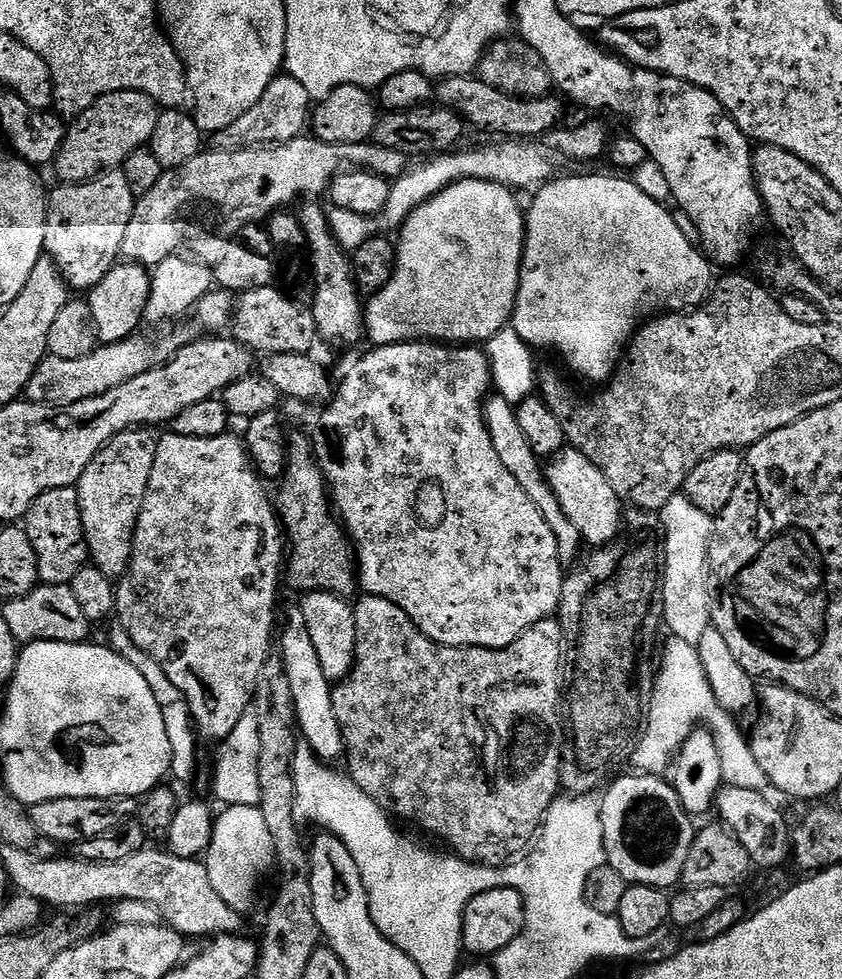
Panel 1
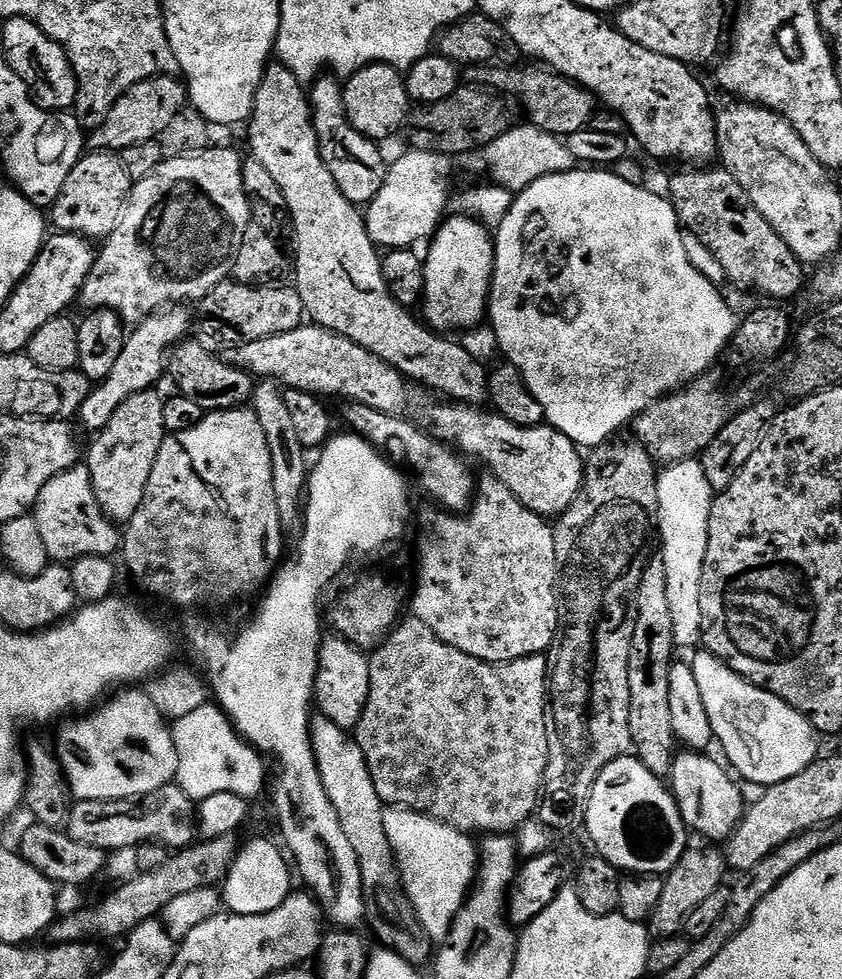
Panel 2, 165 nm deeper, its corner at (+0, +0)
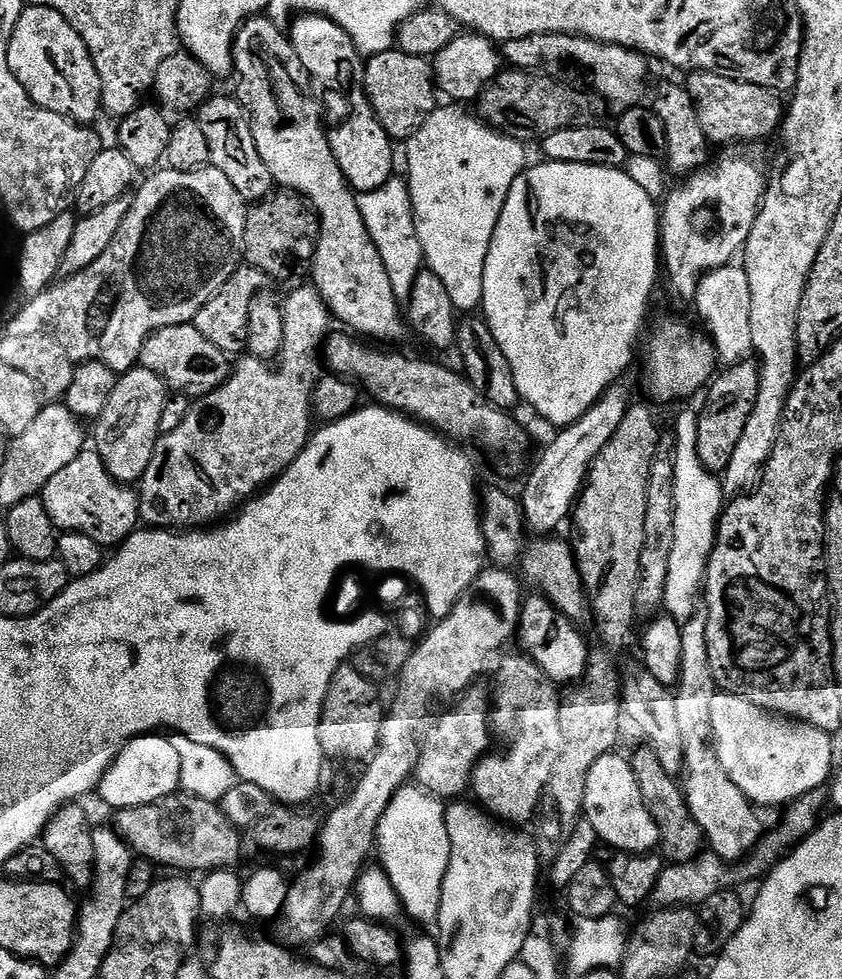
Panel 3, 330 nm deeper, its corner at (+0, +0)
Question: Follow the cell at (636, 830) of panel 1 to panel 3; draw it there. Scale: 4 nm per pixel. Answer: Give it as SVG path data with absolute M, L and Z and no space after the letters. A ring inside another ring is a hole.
M608 753L594 762L587 778L584 818L594 826L597 837L611 849L647 855L659 847L660 831L642 798L641 786L632 770L631 761L617 754Z

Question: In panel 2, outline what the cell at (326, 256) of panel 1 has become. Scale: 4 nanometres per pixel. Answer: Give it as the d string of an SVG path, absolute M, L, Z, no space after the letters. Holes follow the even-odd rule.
M279 62L269 63L268 69L264 72L262 82L256 91L256 101L250 110L252 121L248 124L248 144L252 147L251 155L258 162L262 162L262 166L266 166L266 171L274 177L274 182L278 182L278 187L282 189L282 198L284 199L284 208L286 212L292 215L292 228L296 231L296 260L294 256L294 268L296 264L296 281L294 287L296 293L302 298L302 306L304 307L307 319L313 325L330 330L334 334L342 334L342 338L350 338L350 342L358 342L358 346L362 346L362 350L370 350L370 354L374 354L378 358L382 358L382 362L386 362L390 366L394 366L394 370L398 370L409 381L415 382L417 385L425 384L428 388L433 388L436 392L441 392L441 397L447 398L449 401L457 404L471 404L480 406L489 399L488 378L489 369L480 365L480 360L468 348L463 348L459 344L459 339L449 338L444 334L437 334L428 327L427 323L415 320L409 309L403 308L399 302L392 297L390 290L386 286L386 278L382 274L382 266L380 265L382 256L378 251L375 242L370 238L368 228L364 224L364 212L357 205L352 204L346 198L346 194L342 194L342 190L338 190L338 182L334 182L334 174L330 174L330 170L326 170L326 162L322 162L322 154L320 153L320 143L316 137L316 131L312 125L312 106L310 103L309 93L306 91L305 85L301 80L293 74L284 64Z

